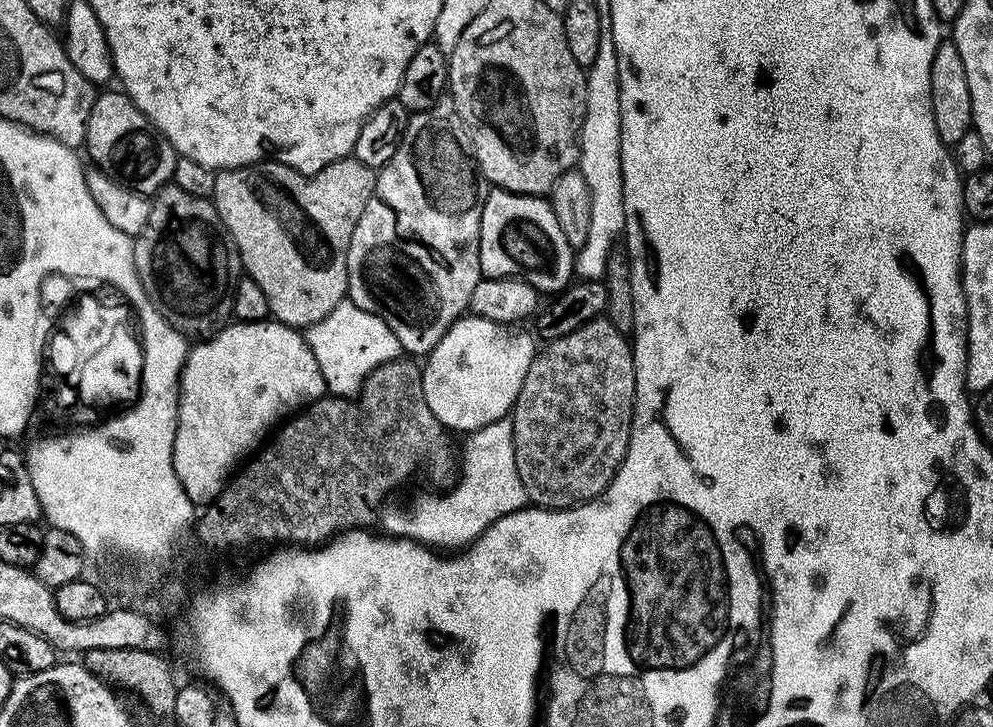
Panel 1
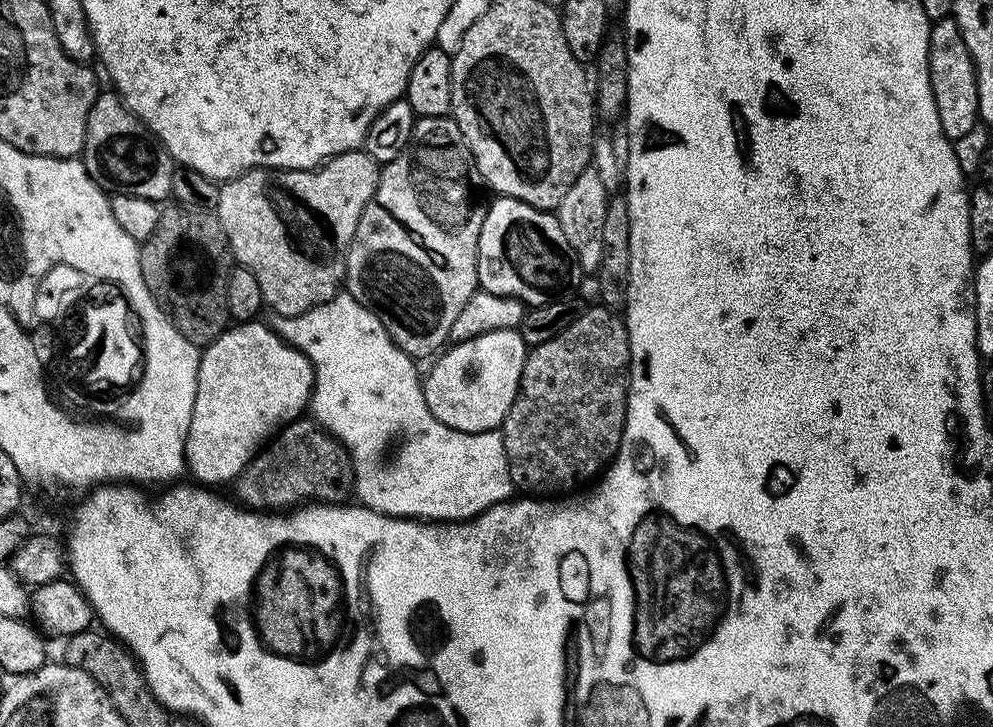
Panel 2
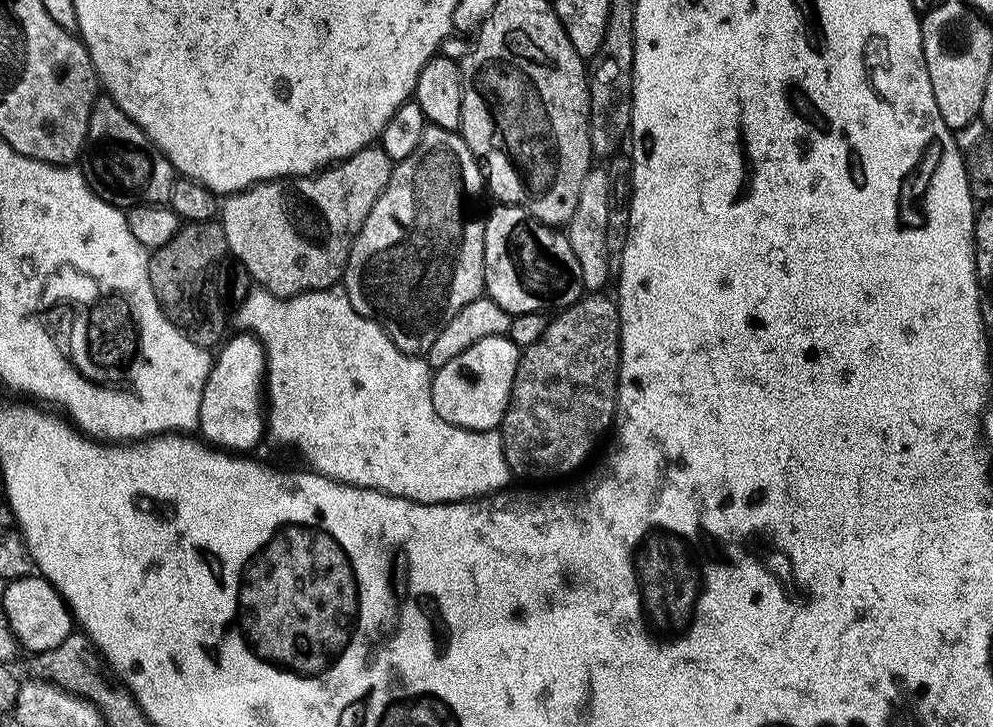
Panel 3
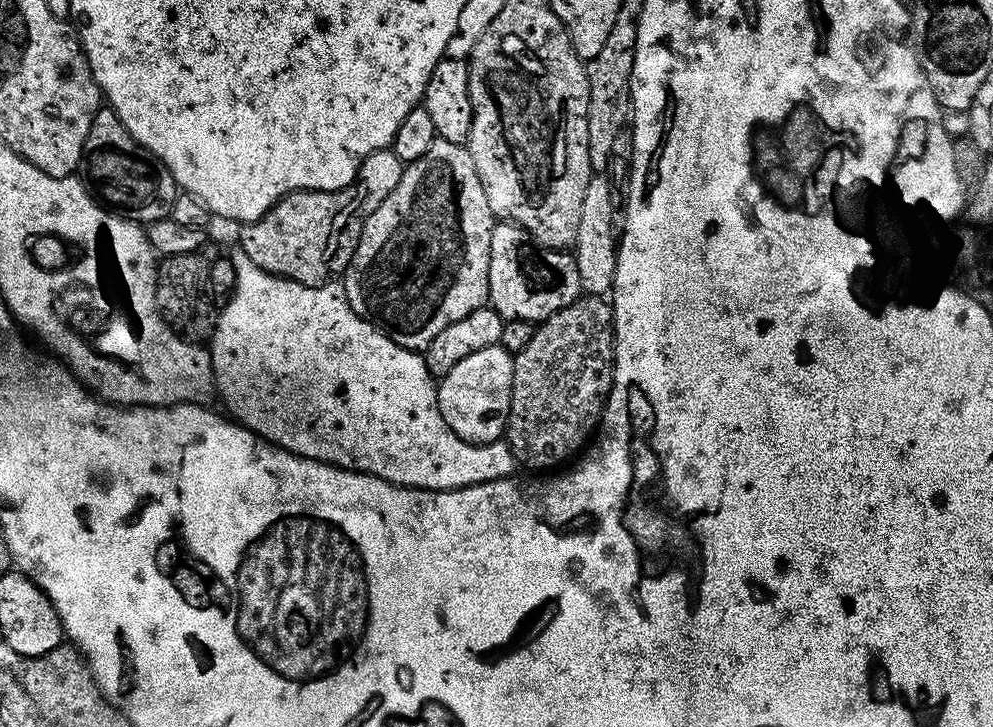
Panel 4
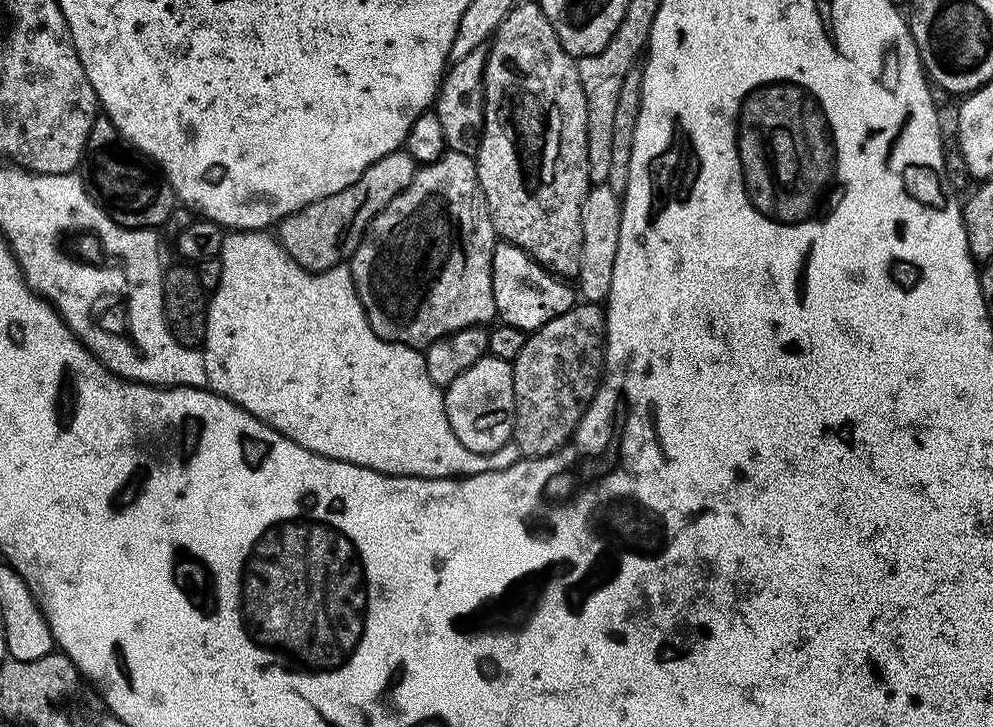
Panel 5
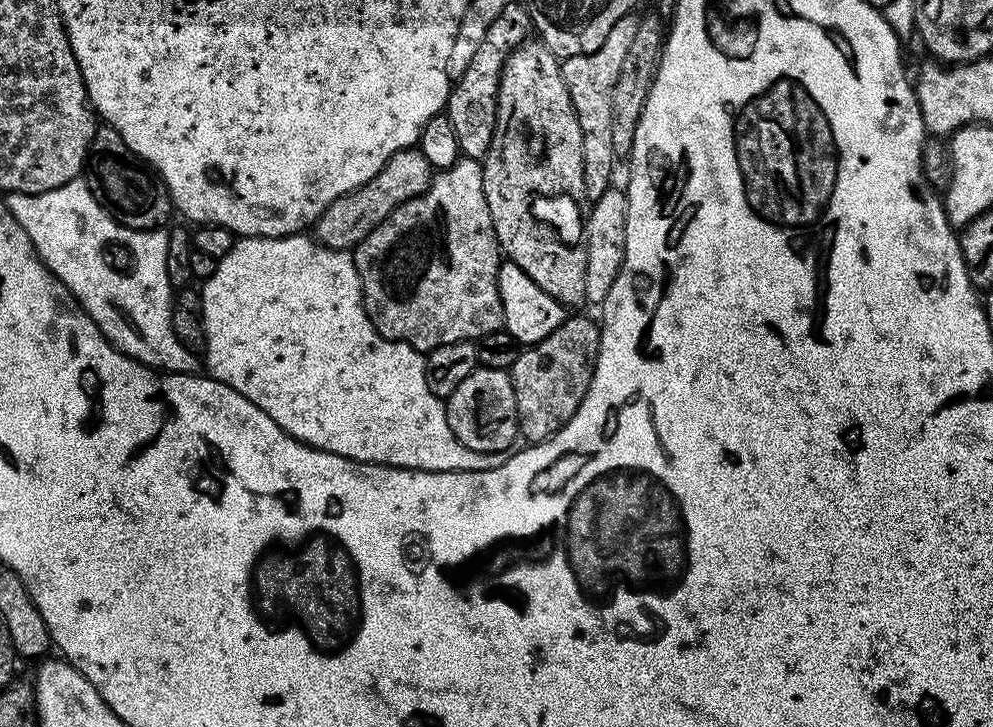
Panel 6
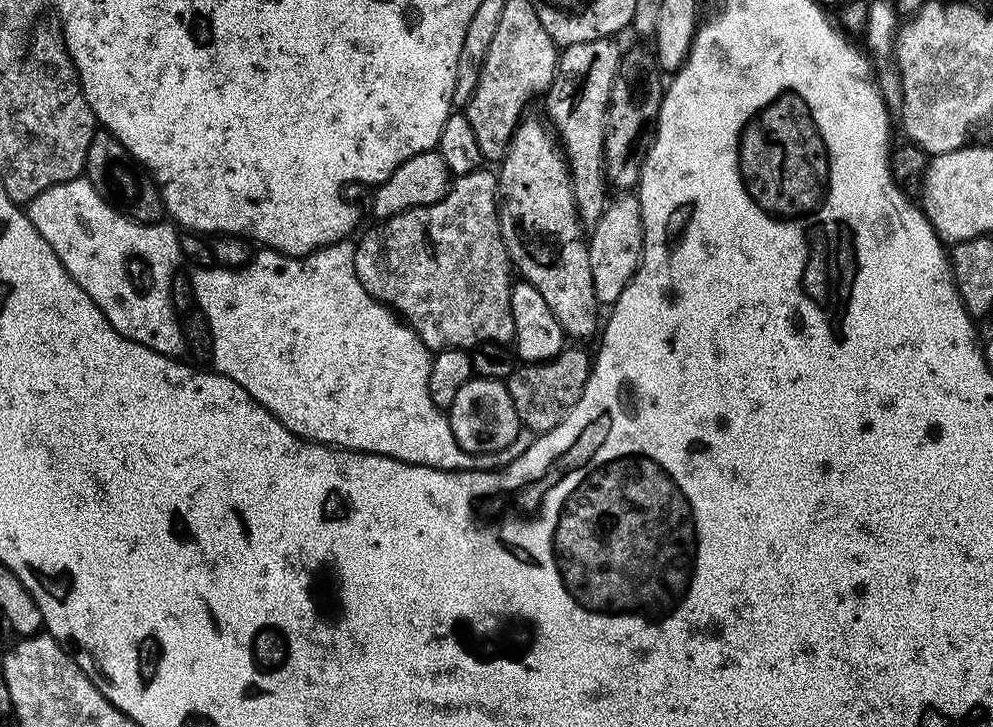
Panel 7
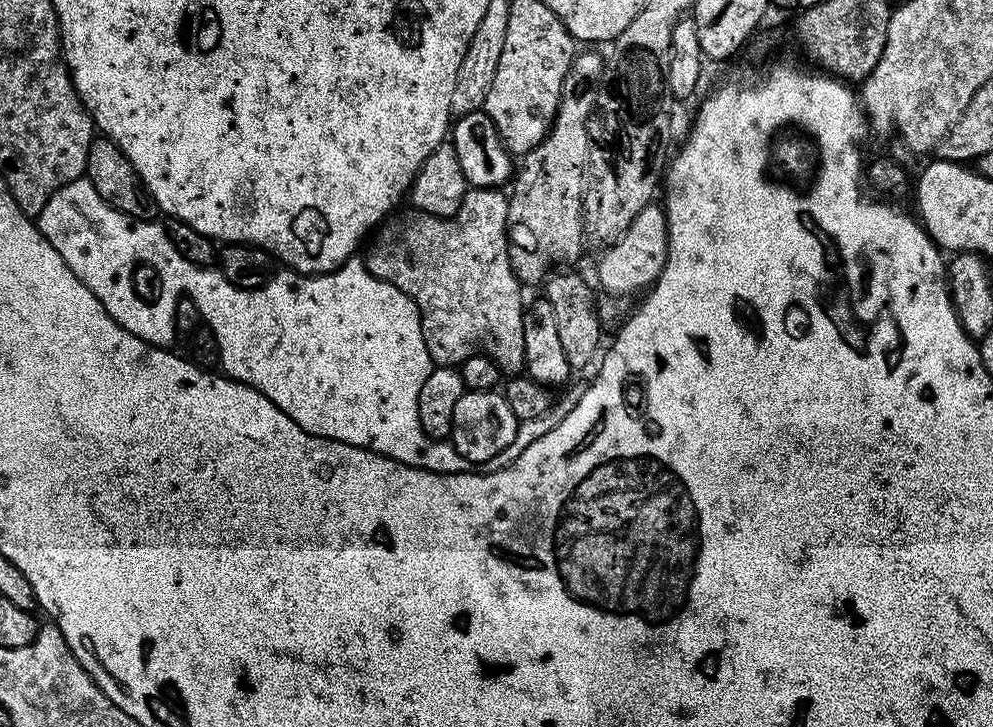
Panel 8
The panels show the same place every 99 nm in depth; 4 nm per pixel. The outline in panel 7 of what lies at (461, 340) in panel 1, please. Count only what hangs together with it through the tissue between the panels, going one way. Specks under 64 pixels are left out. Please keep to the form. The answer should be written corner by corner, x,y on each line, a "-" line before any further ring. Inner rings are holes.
473,378
466,381
446,410
446,415
458,446
473,454
495,454
510,446
510,442
514,442
522,431
508,385
503,380

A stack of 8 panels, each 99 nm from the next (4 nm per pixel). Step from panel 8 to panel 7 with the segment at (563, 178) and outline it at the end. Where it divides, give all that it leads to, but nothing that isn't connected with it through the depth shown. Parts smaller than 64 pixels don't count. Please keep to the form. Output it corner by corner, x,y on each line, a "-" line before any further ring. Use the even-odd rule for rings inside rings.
598,38
594,42
567,45
559,53
556,77
546,93
547,119
558,137
572,173
574,202
584,226
595,226
610,200
610,185
604,171
604,149
608,103
622,55
622,48
616,42
612,38

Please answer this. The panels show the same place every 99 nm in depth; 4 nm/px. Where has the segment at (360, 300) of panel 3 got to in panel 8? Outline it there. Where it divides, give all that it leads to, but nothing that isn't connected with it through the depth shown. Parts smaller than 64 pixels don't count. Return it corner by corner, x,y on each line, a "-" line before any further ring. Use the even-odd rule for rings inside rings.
469,187
468,193
464,196
462,206
452,216
431,216
425,212
415,210
408,210
405,216
393,215
391,218
385,219
375,229
374,235
371,237
371,240
373,239
372,245
370,245
371,240
367,245
367,248
369,247
368,256
365,255
363,261
364,265
370,270
370,274
374,274
378,279
398,286
398,290
402,290
418,306
420,321
422,322
422,338
426,342
426,350
430,354
433,365
458,366
466,358
482,355
489,356
500,367
501,373
520,374
525,371
526,341
522,339
522,322
524,321
526,301
524,301
523,294
520,293
522,285
519,278
514,274
510,254
508,253
508,196
500,192
503,191
499,187

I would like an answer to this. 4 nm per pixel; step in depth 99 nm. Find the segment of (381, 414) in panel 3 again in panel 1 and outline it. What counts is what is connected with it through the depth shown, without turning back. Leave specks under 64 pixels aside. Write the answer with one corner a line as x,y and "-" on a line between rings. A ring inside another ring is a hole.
347,298
334,306
322,322
307,329
306,339
314,358
318,358
325,389
333,396
345,398
355,397
375,368
397,359
402,352
394,330
382,318
354,306
-
511,419
496,420
484,428
477,428
467,433
465,440
468,441
464,448
462,444
462,471
455,485
443,494
420,496
409,508
385,507
382,524
384,520
389,533
425,546
460,550
477,540
494,522
529,503
528,491
518,476

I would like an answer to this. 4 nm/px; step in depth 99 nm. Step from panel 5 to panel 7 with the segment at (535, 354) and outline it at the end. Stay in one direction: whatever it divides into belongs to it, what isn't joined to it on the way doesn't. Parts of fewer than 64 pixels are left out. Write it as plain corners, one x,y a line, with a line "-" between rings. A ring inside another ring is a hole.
566,346
553,360
543,360
537,364
521,363
513,367
506,381
508,393
514,402
521,425
533,434
554,430
570,414
578,402
582,390
592,372
593,357
583,352
583,347

